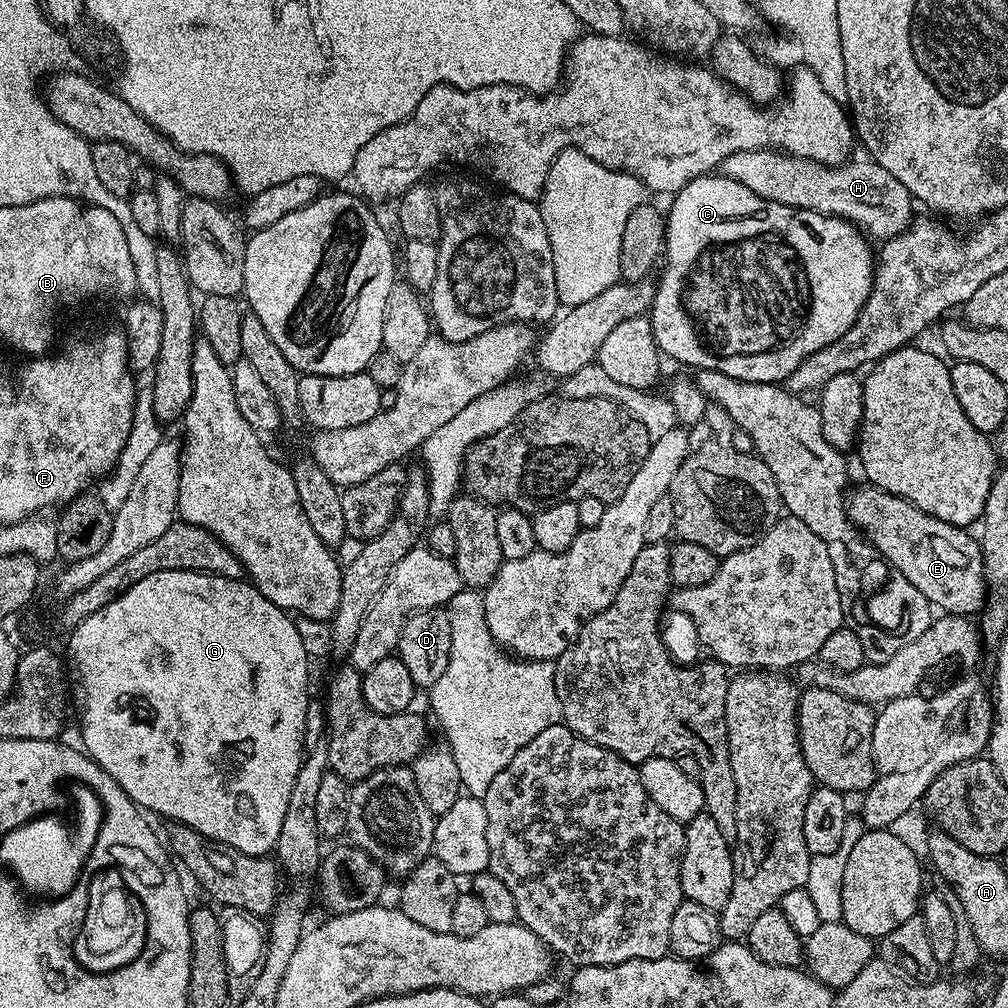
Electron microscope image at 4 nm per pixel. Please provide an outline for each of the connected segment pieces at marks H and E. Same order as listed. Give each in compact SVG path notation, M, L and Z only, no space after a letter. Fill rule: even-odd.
M763 148L730 154L730 158L726 158L723 162L722 172L734 182L742 182L746 190L754 190L754 194L758 194L758 198L763 200L849 220L873 241L883 242L901 236L914 219L912 213L914 201L911 194L906 190L906 186L902 186L902 182L898 182L898 178L894 178L894 174L882 170L882 166L878 166L871 158L856 159L852 158L845 163L829 166L820 164L816 160L804 160L801 156L790 156L786 152Z
M863 486L857 492L849 491L846 496L846 507L848 510L848 519L851 520L857 532L863 539L876 547L876 551L882 559L887 562L894 570L898 570L898 574L902 574L902 578L906 578L906 582L910 582L910 586L918 586L918 590L922 590L922 594L927 598L928 603L933 609L939 610L944 614L953 616L975 617L980 609L984 607L986 599L986 581L984 579L984 556L980 552L981 543L975 535L971 536L971 531L959 528L958 526L950 526L950 522L942 522L942 518L934 518L930 514L926 514L922 510L918 510L918 506L914 506L910 502L906 502L901 496L890 494L881 488L873 488L871 486Z

